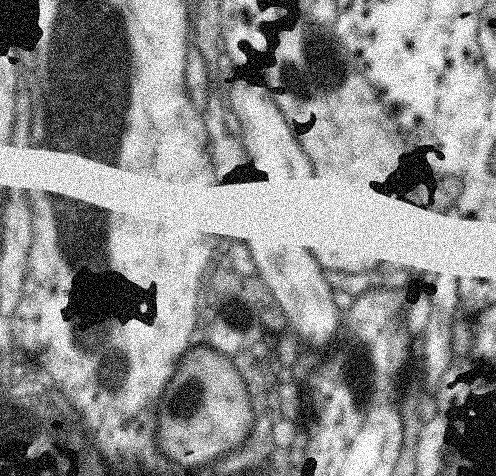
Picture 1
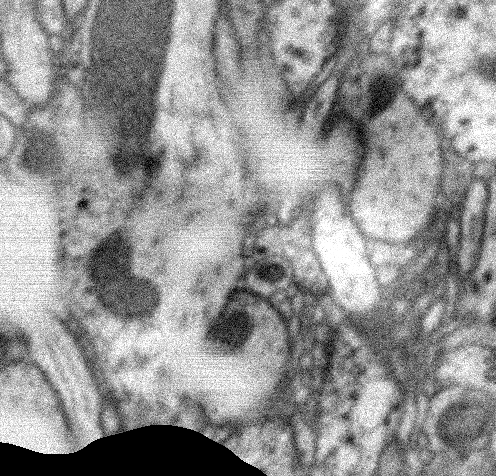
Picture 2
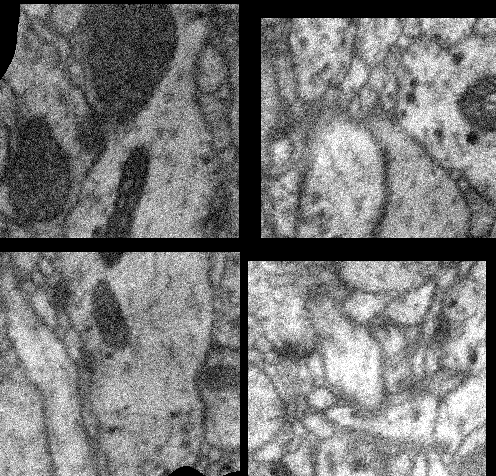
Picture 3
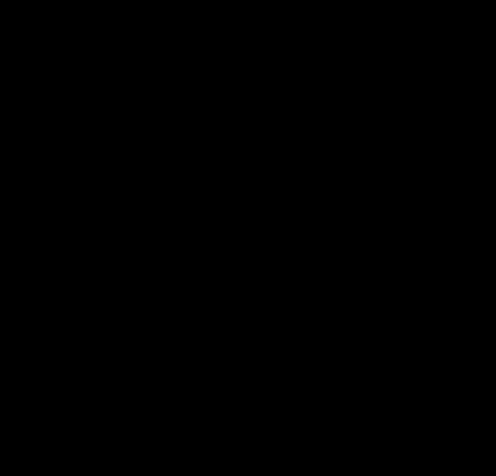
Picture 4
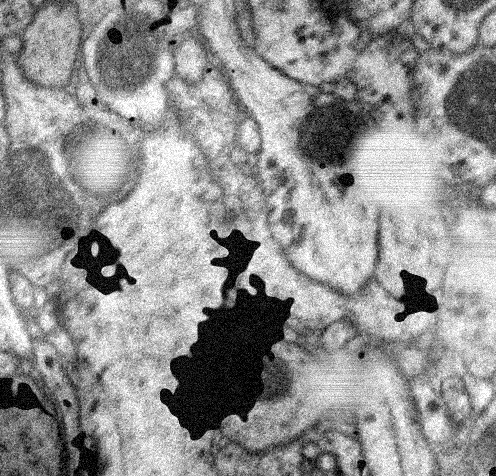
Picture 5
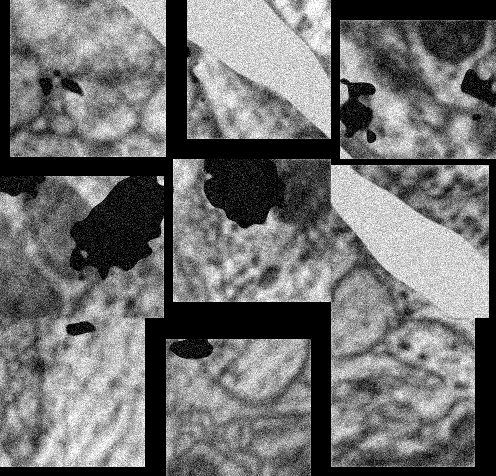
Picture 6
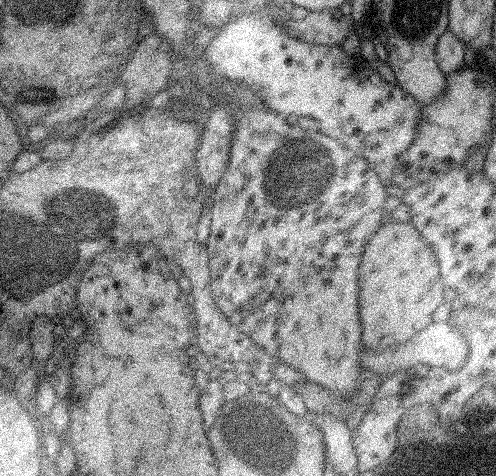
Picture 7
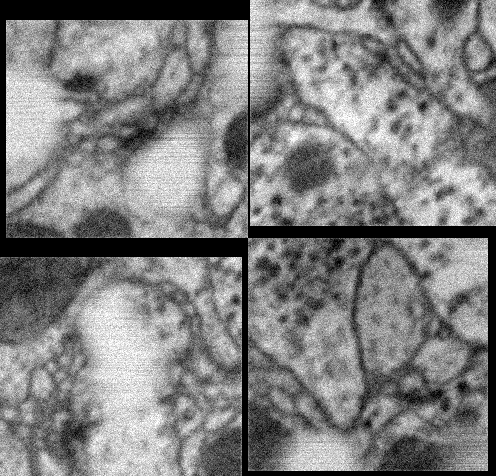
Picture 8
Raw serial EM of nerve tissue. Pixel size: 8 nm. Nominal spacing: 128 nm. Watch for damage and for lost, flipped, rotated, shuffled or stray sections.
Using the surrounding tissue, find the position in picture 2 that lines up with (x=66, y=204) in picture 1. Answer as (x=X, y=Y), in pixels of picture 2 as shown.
(x=115, y=145)

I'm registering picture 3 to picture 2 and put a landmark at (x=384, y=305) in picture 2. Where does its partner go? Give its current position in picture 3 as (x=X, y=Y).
(x=380, y=350)

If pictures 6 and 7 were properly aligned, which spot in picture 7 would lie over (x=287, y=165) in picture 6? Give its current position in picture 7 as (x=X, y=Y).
(x=281, y=158)

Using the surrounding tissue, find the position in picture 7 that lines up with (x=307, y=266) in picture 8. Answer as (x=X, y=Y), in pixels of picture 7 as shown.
(x=305, y=264)

